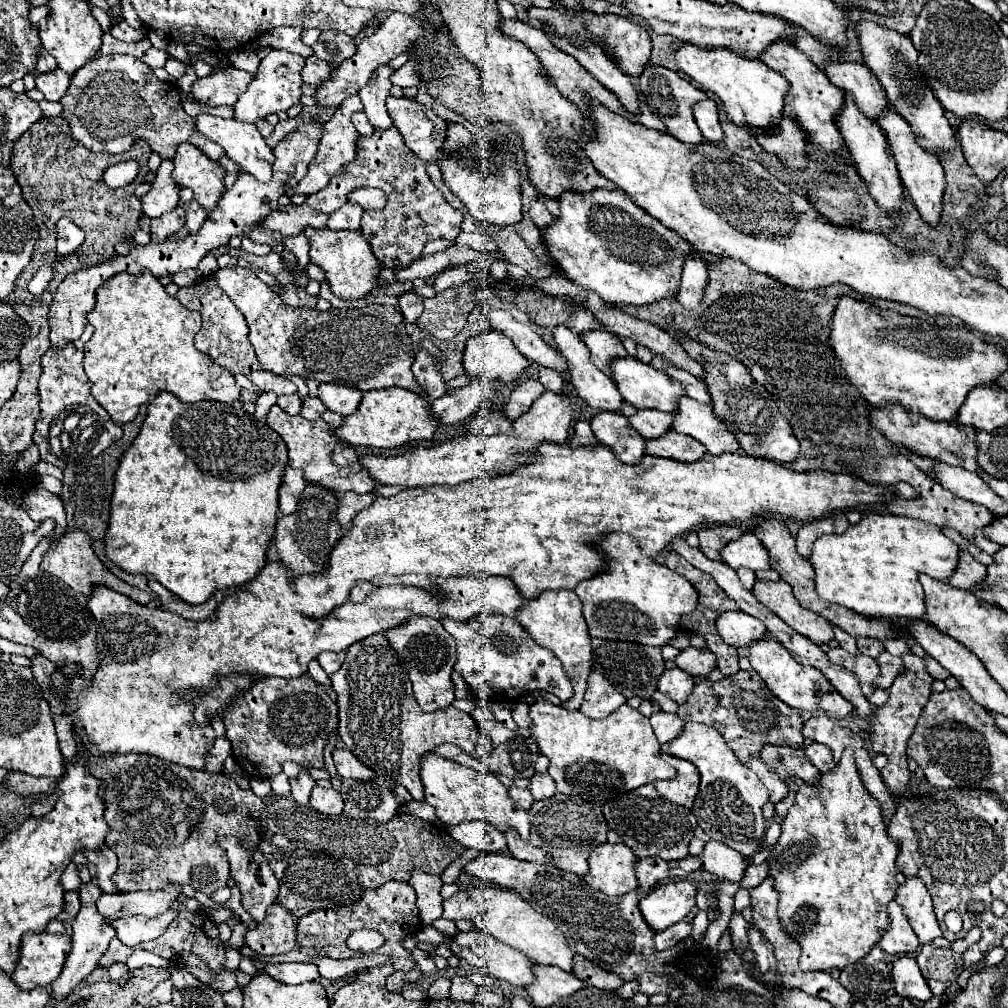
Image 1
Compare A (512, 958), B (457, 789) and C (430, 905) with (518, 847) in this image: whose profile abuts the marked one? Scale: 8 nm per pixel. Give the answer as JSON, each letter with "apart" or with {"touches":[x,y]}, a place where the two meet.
{"A":"apart","B":{"touches":[518,834]},"C":"apart"}

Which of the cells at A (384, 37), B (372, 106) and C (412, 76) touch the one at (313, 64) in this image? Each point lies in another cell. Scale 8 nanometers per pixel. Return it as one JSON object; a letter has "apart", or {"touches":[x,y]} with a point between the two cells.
{"A":{"touches":[328,80]},"B":"apart","C":"apart"}

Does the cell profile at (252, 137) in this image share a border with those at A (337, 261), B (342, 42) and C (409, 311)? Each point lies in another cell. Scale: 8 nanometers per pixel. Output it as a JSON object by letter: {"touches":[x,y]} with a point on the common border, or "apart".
{"A":"apart","B":"apart","C":"apart"}

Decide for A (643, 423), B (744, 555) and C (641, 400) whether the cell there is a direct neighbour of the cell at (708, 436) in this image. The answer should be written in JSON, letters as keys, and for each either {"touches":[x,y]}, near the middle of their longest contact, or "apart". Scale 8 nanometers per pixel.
{"A":{"touches":[672,420]},"B":"apart","C":{"touches":[677,403]}}

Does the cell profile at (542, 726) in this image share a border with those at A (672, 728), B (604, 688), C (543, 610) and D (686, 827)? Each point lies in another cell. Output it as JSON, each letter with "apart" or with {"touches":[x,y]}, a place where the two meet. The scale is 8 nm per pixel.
{"A":{"touches":[654,732]},"B":{"touches":[604,716]},"C":{"touches":[570,708]},"D":{"touches":[626,792]}}

